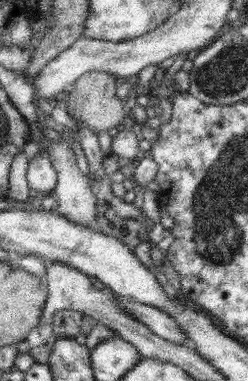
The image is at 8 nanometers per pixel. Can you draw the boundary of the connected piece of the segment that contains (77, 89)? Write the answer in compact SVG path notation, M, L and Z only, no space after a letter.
M88 72L80 78L74 86L74 90L70 92L70 100L65 104L69 116L74 122L80 123L84 121L86 125L90 125L96 132L108 131L110 128L116 128L126 118L123 99L118 98L118 80L121 76L109 74L108 72Z

